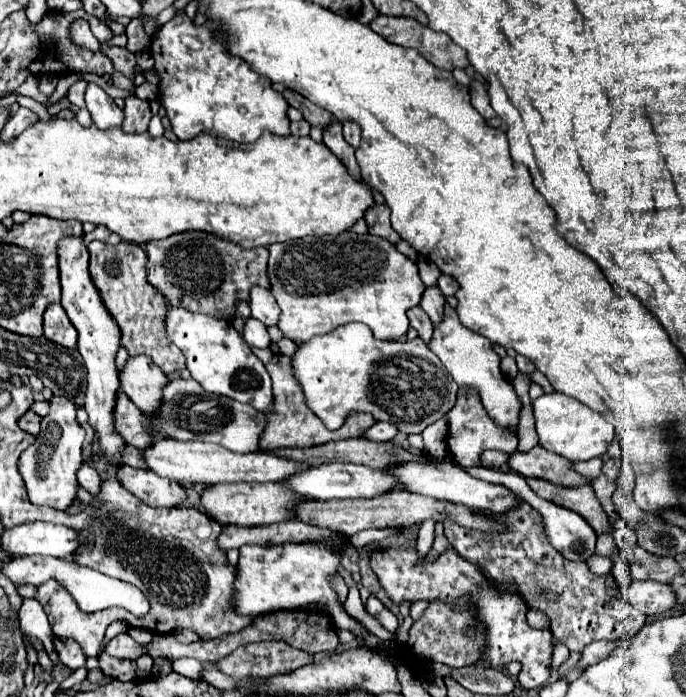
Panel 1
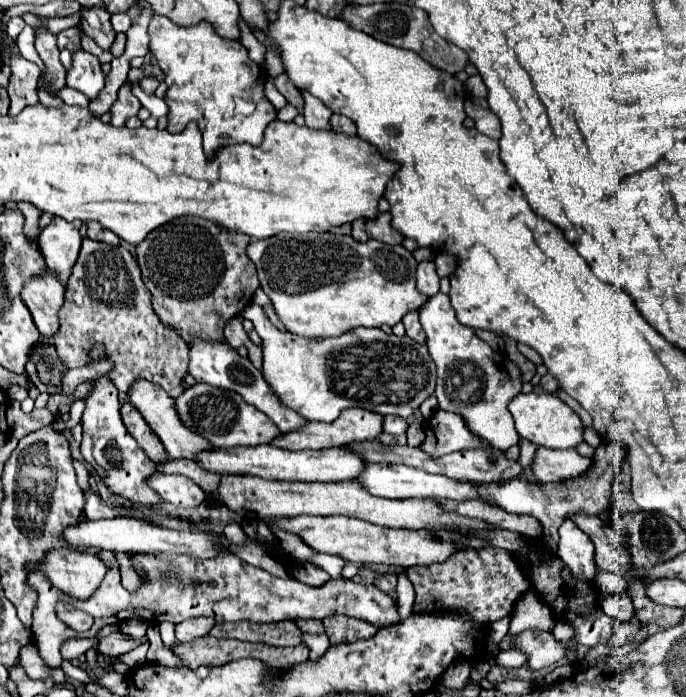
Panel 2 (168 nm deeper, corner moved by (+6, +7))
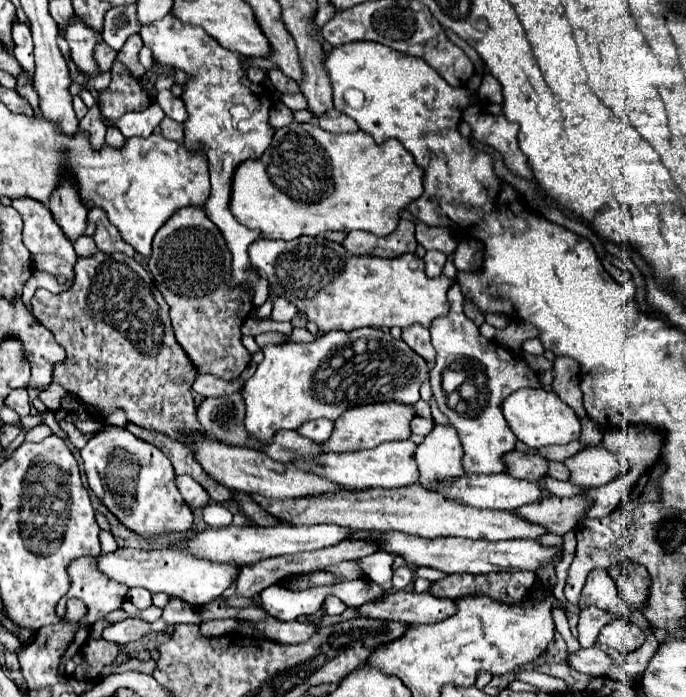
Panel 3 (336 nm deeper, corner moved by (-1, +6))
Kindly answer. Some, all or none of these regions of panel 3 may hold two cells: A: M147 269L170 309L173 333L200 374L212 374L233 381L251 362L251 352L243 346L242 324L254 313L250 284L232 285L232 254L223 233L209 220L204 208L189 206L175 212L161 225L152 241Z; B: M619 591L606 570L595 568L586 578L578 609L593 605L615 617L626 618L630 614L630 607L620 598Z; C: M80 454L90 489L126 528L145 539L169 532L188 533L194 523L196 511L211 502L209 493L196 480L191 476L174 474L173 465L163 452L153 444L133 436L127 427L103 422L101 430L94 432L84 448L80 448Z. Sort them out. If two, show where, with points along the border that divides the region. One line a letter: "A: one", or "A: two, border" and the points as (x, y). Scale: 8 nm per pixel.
A: one
B: one
C: two, border (176, 475), (173, 479), (176, 490), (182, 497), (182, 500), (195, 512)

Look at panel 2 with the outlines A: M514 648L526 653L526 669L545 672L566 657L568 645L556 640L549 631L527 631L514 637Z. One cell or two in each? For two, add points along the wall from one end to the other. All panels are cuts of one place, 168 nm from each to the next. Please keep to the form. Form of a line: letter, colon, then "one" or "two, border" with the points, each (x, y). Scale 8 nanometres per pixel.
A: one

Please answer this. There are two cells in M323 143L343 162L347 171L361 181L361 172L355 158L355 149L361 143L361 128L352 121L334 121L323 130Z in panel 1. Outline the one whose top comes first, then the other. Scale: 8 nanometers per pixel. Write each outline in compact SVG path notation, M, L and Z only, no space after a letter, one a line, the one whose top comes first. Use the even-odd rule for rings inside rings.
M334 121L323 130L323 143L343 162L347 171L356 180L361 181L361 172L355 158L355 149L346 142L343 136L343 123Z
M344 121L343 136L346 142L354 149L359 148L361 143L361 128L352 121Z

